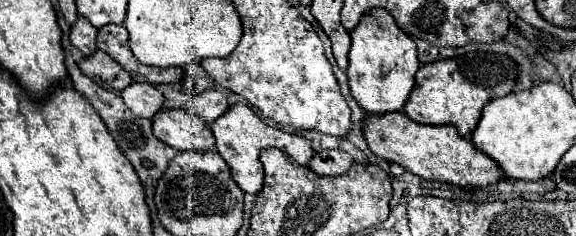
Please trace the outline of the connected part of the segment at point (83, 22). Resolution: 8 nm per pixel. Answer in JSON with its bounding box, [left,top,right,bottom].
[70,17,98,55]

